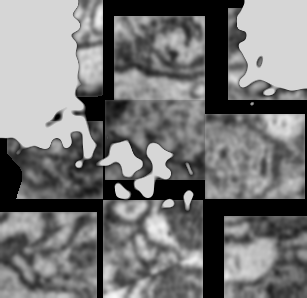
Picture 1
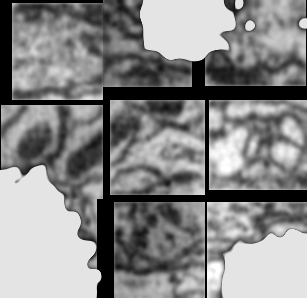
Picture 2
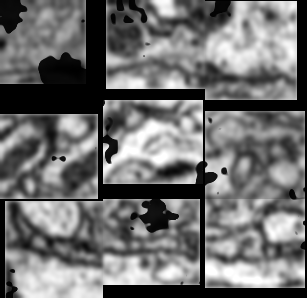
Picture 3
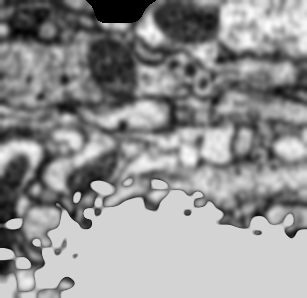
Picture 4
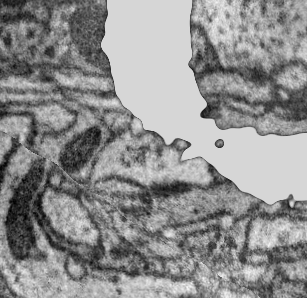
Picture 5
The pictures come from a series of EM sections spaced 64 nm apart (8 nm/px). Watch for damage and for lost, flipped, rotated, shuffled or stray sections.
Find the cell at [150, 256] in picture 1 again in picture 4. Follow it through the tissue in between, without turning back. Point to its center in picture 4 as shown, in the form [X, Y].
[154, 57]

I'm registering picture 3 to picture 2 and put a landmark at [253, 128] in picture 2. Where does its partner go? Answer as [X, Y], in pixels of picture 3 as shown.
[247, 144]

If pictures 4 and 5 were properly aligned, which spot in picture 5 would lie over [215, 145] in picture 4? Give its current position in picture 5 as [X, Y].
[196, 165]

